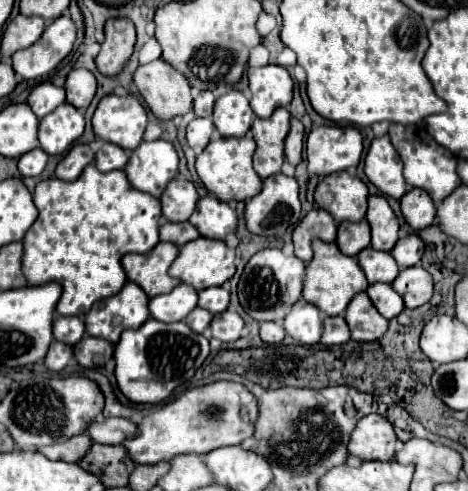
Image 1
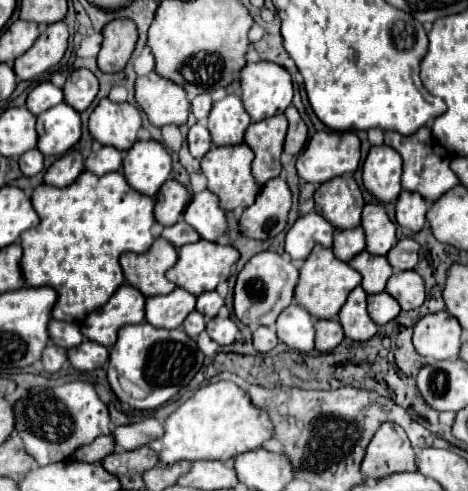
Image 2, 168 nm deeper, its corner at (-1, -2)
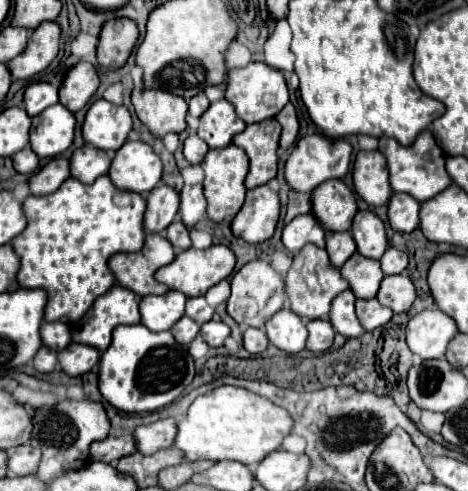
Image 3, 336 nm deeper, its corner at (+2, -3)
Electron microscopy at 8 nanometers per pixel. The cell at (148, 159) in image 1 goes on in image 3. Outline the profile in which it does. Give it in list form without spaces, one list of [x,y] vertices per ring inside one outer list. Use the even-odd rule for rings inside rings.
[[[128,140],[116,150],[108,174],[116,188],[144,194],[160,182],[162,162],[146,142]]]

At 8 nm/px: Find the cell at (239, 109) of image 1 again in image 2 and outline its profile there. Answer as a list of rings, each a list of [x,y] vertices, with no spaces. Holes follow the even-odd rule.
[[[227,95],[221,101],[213,103],[213,111],[209,113],[209,133],[213,139],[213,145],[237,145],[243,141],[243,133],[249,127],[251,117],[243,109],[243,103],[237,95]]]

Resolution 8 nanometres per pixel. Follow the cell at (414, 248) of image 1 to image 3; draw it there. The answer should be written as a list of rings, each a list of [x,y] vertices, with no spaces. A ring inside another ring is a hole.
[[[390,246],[384,256],[380,258],[382,262],[382,272],[384,274],[400,274],[408,268],[408,254],[404,250],[398,250],[394,246]]]

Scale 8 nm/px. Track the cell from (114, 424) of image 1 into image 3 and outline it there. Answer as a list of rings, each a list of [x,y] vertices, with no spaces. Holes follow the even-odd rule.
[[[164,418],[164,420],[152,422],[148,426],[138,426],[134,430],[136,448],[144,456],[148,456],[150,452],[168,448],[174,442],[174,432],[176,432],[176,420],[174,418]]]

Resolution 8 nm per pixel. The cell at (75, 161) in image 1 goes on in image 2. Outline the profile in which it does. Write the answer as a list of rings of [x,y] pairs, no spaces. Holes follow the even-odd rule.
[[[69,151],[63,157],[59,157],[47,171],[43,181],[53,187],[67,187],[71,185],[79,173],[83,171],[83,157],[79,151]]]

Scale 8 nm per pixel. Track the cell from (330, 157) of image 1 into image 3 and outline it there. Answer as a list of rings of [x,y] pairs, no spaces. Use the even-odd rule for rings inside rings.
[[[322,134],[304,136],[296,142],[290,158],[286,160],[286,170],[284,170],[286,182],[290,184],[290,188],[298,192],[312,192],[316,186],[320,186],[326,180],[344,178],[350,168],[350,156],[352,156],[352,146],[342,138],[326,138]]]

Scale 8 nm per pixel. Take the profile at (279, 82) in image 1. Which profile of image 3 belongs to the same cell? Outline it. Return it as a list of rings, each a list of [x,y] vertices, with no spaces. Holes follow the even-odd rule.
[[[250,62],[244,68],[230,70],[228,78],[230,80],[228,80],[228,88],[226,88],[226,98],[234,104],[238,116],[246,124],[274,118],[288,102],[288,88],[286,88],[286,80],[284,80],[282,72],[264,62]]]

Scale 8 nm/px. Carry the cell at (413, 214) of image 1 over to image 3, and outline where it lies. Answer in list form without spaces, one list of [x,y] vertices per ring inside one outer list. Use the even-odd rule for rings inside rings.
[[[392,194],[388,204],[388,220],[398,232],[414,232],[420,226],[420,202],[406,194]]]

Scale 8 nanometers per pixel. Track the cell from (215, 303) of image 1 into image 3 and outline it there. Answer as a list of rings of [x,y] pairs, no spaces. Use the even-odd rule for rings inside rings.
[[[198,296],[198,298],[188,298],[188,302],[186,302],[186,314],[188,314],[192,320],[196,320],[198,324],[204,324],[204,322],[212,320],[214,308],[212,308],[212,306],[206,302],[206,298],[202,298],[202,296]]]

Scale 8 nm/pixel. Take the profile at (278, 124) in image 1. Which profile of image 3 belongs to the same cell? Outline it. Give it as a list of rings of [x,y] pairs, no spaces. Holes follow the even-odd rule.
[[[276,118],[250,124],[244,132],[234,136],[234,144],[242,146],[250,158],[250,172],[246,176],[246,188],[256,188],[270,182],[276,176],[278,166],[278,138],[280,124]]]

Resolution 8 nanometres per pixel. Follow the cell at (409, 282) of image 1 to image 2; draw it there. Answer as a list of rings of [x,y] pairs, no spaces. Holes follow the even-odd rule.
[[[415,271],[393,273],[387,281],[385,291],[401,305],[403,311],[417,309],[425,301],[425,285],[421,275],[417,275]]]

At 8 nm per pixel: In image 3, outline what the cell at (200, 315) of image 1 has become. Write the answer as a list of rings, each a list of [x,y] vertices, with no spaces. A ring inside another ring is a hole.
[[[184,316],[184,318],[180,318],[180,320],[172,326],[172,332],[174,332],[174,338],[176,338],[180,344],[190,344],[190,342],[196,338],[196,334],[200,332],[200,326],[198,326],[192,318]]]

